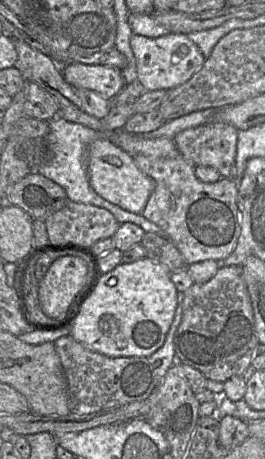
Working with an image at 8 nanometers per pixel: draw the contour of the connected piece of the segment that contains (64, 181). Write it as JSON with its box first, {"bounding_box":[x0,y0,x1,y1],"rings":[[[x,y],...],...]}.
{"bounding_box":[39,118,166,237],"rings":[[[54,118],[49,120],[49,128],[50,130],[48,135],[45,137],[45,140],[52,151],[52,160],[39,169],[39,174],[60,185],[66,191],[68,200],[104,208],[111,212],[120,224],[126,222],[134,223],[141,227],[145,232],[153,232],[166,237],[166,234],[158,225],[147,220],[142,214],[135,214],[122,209],[121,207],[102,198],[92,188],[88,173],[89,146],[97,139],[108,139],[112,141],[112,131],[97,132],[81,124],[73,123],[63,118]]]}

